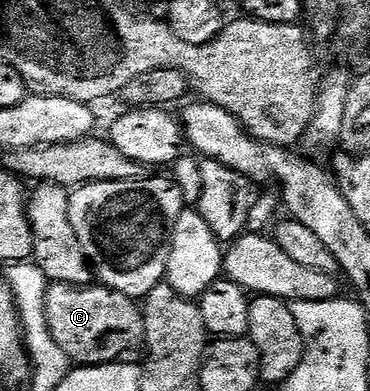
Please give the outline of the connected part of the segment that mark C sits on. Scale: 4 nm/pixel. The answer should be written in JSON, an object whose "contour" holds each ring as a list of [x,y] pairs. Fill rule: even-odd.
{"contour":[[[53,283],[48,289],[46,312],[50,332],[54,340],[66,350],[69,360],[76,366],[110,364],[121,359],[123,352],[136,348],[144,339],[144,313],[133,297],[113,288],[103,286],[76,287],[70,284]]]}

